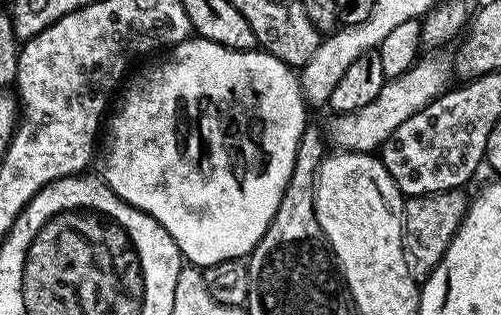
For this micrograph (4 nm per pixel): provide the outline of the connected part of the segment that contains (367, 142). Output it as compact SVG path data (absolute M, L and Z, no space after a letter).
M418 58L413 68L399 77L386 81L383 89L379 89L379 97L371 101L371 105L358 107L356 111L334 114L327 126L327 139L334 148L343 151L376 152L407 117L411 117L419 109L423 109L431 101L444 95L450 86L449 78L454 78L455 67L445 59Z

